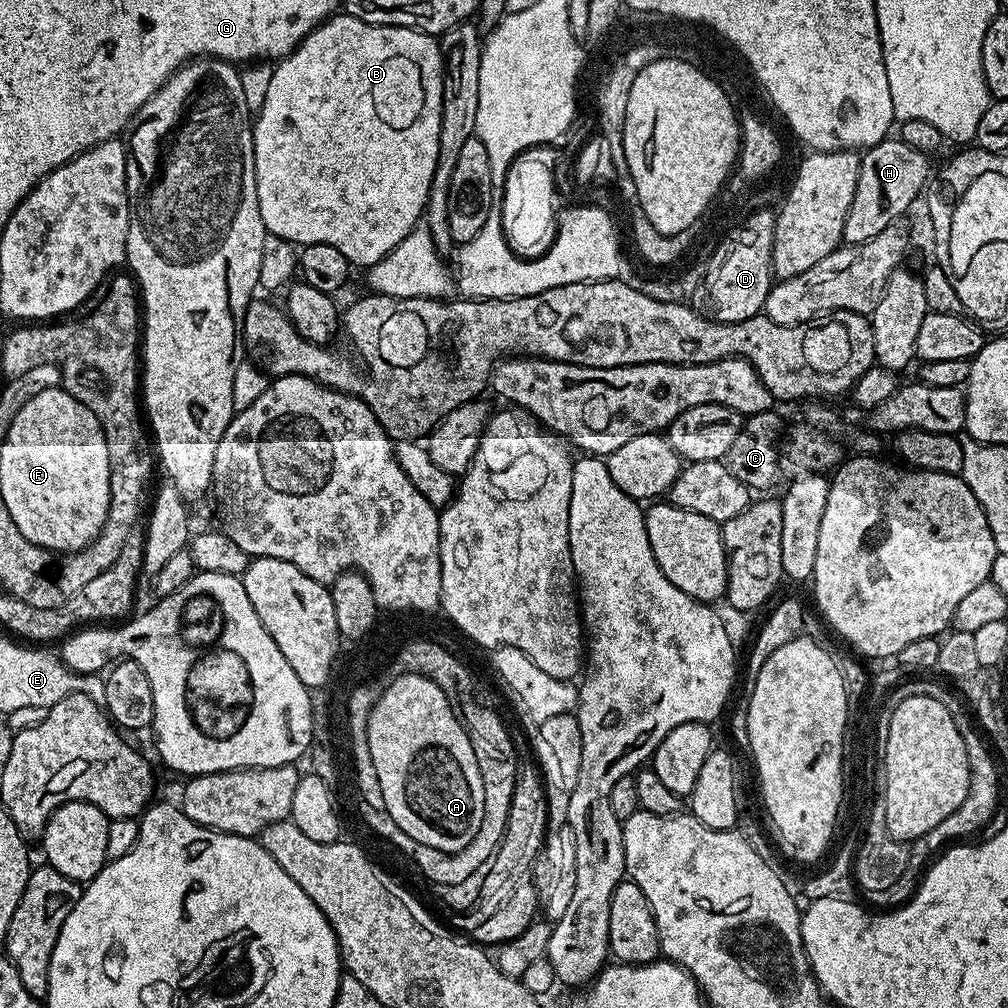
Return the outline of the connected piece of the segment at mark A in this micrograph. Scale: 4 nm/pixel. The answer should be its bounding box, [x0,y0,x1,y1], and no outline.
[368,672,484,852]

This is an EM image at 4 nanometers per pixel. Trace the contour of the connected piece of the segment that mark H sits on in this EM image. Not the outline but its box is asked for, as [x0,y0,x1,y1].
[844,138,930,245]

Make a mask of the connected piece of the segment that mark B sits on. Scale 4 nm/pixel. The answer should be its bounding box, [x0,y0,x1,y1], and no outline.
[252,14,445,266]

